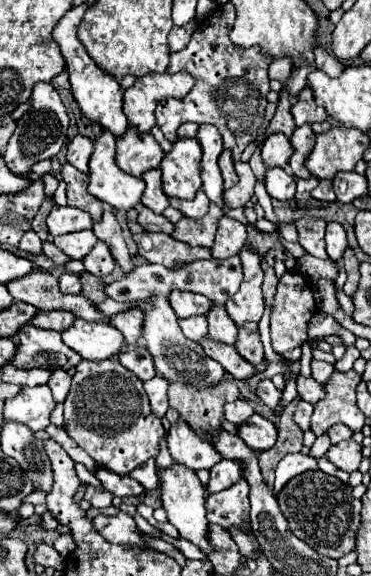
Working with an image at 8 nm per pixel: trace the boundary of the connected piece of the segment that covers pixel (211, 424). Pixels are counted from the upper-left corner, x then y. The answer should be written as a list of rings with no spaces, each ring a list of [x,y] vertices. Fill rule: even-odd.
[[[225,379],[221,385],[205,389],[193,389],[191,385],[171,383],[169,405],[175,407],[183,421],[187,421],[203,439],[211,441],[221,431],[219,421],[223,419],[223,405],[239,397],[239,389],[233,381]]]

